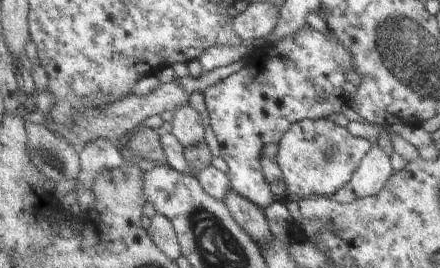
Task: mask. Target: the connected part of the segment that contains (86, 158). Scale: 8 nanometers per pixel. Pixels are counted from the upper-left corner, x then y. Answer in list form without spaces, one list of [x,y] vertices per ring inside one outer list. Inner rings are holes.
[[[99,137],[79,150],[81,157],[81,187],[91,190],[97,175],[109,169],[125,166],[125,158],[120,146],[113,145],[107,138]]]

